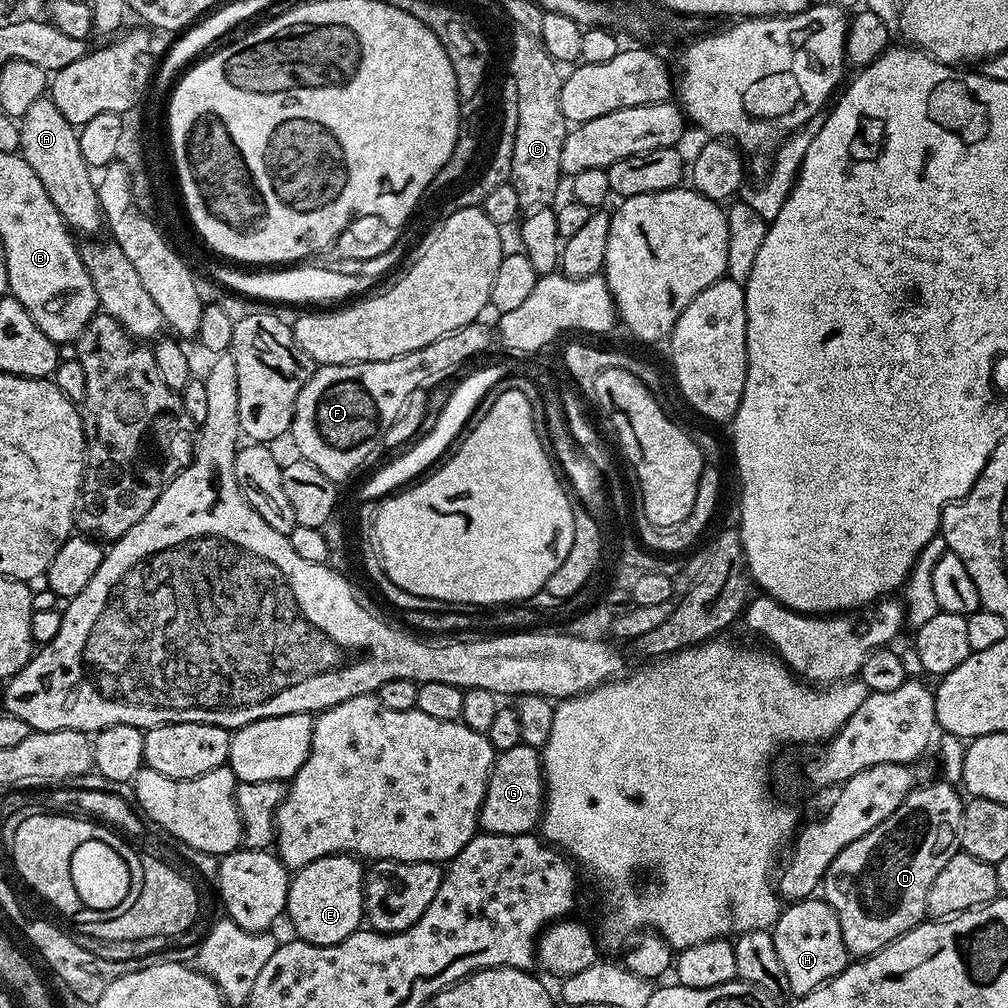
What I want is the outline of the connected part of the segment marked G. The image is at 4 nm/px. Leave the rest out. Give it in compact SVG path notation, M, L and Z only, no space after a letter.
M521 742L510 750L496 752L480 807L479 831L511 836L532 832L535 824L537 827L541 823L546 811L545 773L541 749L531 748L529 744Z

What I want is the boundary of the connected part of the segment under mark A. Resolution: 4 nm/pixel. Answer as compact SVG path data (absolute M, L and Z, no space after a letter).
M42 98L38 102L34 102L34 106L30 106L30 110L26 110L26 114L19 117L18 123L20 128L19 155L24 157L30 170L34 170L34 174L38 174L38 182L42 182L42 186L46 186L46 194L50 194L50 202L54 202L54 206L58 210L58 214L62 214L65 224L77 233L79 233L78 231L96 232L102 228L102 213L96 193L98 184L94 179L93 169L88 167L86 158L82 158L82 146L78 146L79 131L64 117L62 110L58 110L58 106L54 106L51 98Z

